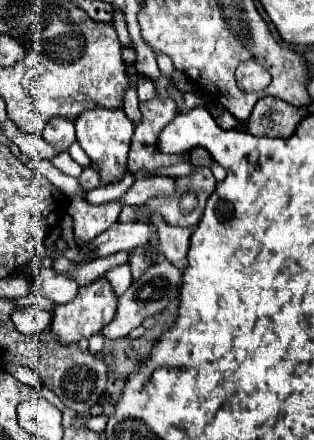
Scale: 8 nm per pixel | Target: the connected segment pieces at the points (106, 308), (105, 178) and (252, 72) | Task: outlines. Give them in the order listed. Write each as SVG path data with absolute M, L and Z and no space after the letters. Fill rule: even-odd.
M100 277L92 281L90 285L84 285L78 289L78 295L64 305L54 307L54 319L52 319L52 333L56 333L62 343L74 343L80 339L88 339L94 333L98 333L104 325L108 325L116 313L116 293L106 277Z
M122 109L84 111L84 113L78 115L74 125L76 125L76 139L78 139L80 147L86 151L90 161L98 167L100 183L108 185L108 183L120 181L126 173L126 159L128 159L128 151L130 151L130 139L132 139L132 133L134 133L134 125L126 117L126 113Z
M244 61L236 69L236 83L246 93L262 91L264 87L270 85L270 81L272 81L270 73L256 61Z

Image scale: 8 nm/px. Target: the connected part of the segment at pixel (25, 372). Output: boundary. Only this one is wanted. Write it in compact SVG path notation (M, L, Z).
M6 363L6 369L18 379L18 381L22 381L22 383L26 383L26 385L34 385L34 389L40 389L42 387L42 383L40 383L40 379L36 377L36 373L32 371L32 369L28 369L28 367L22 367L22 365L14 365L14 363Z

